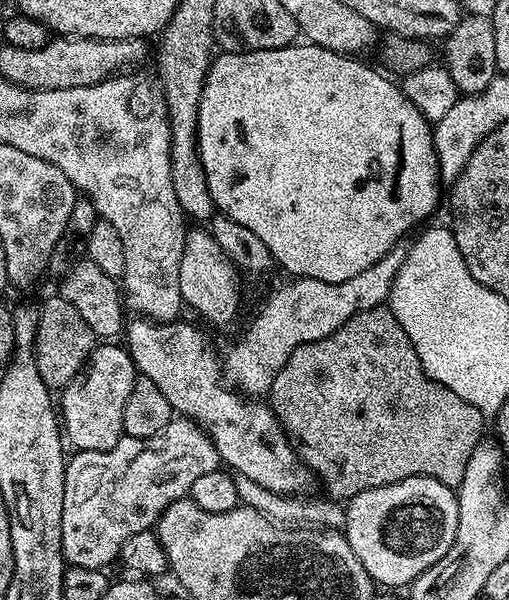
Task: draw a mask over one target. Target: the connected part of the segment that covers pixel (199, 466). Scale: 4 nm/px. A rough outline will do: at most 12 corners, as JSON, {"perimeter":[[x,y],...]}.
{"perimeter":[[174,417],[148,439],[77,450],[61,551],[104,569],[221,464]]}

